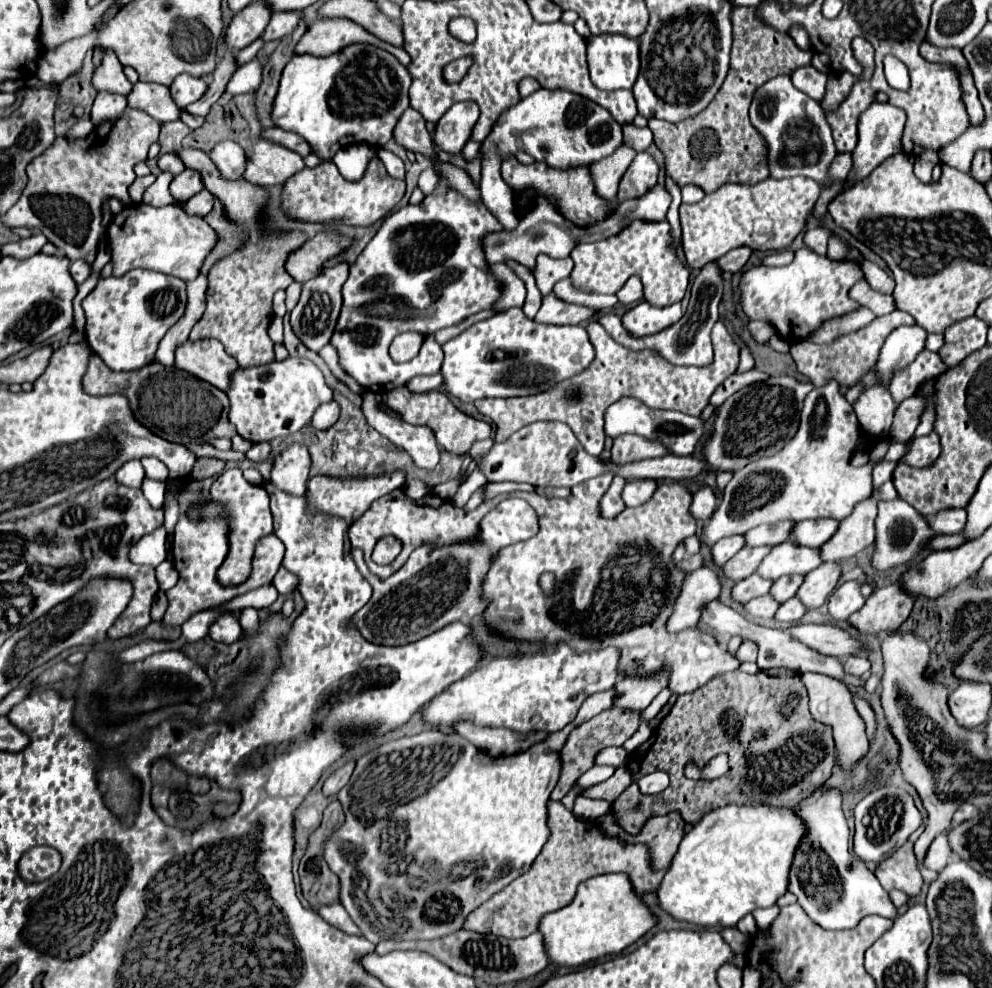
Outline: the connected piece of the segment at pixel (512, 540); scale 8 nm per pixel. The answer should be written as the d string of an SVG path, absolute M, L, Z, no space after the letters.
M506 498L482 518L480 534L474 540L438 548L422 544L410 554L402 570L386 580L380 580L368 570L360 550L352 550L360 574L374 588L368 604L354 614L354 626L372 644L404 646L426 638L452 622L470 622L490 604L490 600L482 596L482 580L486 580L486 572L490 570L494 556L502 548L528 540L536 534L538 514L534 508L520 498Z

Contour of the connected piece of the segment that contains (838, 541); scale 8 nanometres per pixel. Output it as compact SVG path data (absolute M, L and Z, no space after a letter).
M892 480L872 490L872 494L858 502L854 512L840 522L836 534L822 546L820 556L828 562L840 562L874 544L874 518L878 512L878 500L894 500L896 496L898 494Z

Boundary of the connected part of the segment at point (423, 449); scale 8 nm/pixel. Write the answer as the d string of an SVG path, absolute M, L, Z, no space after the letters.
M364 392L362 410L366 422L390 442L402 446L420 468L432 470L438 464L440 448L430 428L412 426L404 420L394 420L392 416L386 416L386 412L382 412L382 394L378 392Z

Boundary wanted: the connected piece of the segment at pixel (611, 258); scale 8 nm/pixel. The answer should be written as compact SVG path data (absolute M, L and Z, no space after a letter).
M636 220L630 228L622 230L610 240L594 244L578 244L570 258L574 260L574 270L570 274L574 286L582 292L596 294L616 294L630 276L640 276L644 284L644 300L654 306L668 306L680 302L688 288L688 268L679 260L676 248L672 246L671 227L662 222L642 222Z

